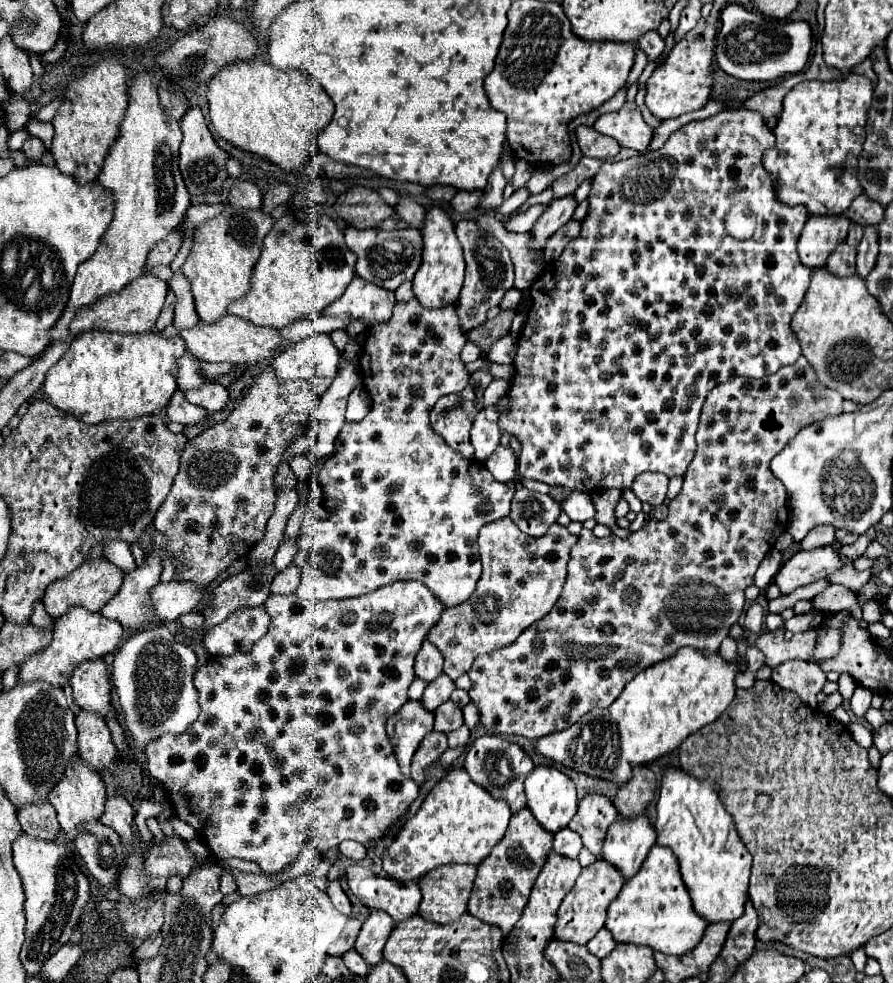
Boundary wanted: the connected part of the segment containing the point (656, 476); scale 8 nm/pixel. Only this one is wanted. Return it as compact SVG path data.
M645 472L645 474L637 476L637 480L633 484L633 492L641 502L647 502L651 506L659 506L665 502L667 484L669 484L669 478L665 478L665 474Z

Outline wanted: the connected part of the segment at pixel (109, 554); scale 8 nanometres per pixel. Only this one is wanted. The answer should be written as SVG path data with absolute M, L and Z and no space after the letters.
M121 540L119 542L105 542L103 546L105 546L105 558L109 562L113 562L123 572L135 570L135 560L133 560L133 554L131 554L127 542L121 542Z

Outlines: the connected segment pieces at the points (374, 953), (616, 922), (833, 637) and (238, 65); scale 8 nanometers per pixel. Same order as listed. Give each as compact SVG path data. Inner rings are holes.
M371 912L369 918L363 922L357 940L355 940L355 952L363 954L363 960L367 960L369 966L375 966L383 960L383 946L393 930L391 918L383 912Z
M655 844L635 878L625 882L619 896L607 908L605 928L613 934L615 942L649 946L663 954L683 956L701 942L707 922L693 910L675 854L665 846Z
M839 610L833 614L829 624L823 620L823 624L817 628L817 646L811 656L811 662L819 664L819 662L823 662L827 658L835 658L835 654L839 654L841 628L843 628L843 622L847 616L851 616L851 610Z
M235 62L209 82L209 120L233 146L267 158L283 170L303 170L319 150L317 138L333 118L333 102L299 70L275 70L267 62Z

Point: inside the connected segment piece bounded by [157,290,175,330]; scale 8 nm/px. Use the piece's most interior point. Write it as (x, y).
(165, 318)

